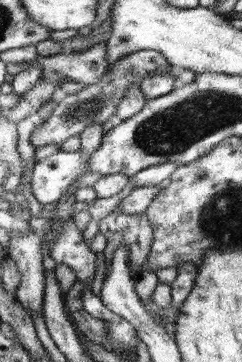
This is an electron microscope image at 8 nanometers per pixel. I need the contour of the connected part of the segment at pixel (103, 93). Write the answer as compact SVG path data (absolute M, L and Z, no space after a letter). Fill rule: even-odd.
M140 50L124 56L96 84L85 86L76 94L68 94L62 101L56 103L50 117L46 121L37 122L35 130L30 135L30 143L36 149L45 144L61 145L69 138L79 136L92 124L106 123L118 110L119 104L127 94L127 88L132 83L140 84L143 78L152 74L178 75L178 71L176 69L173 71L167 58L157 51Z

